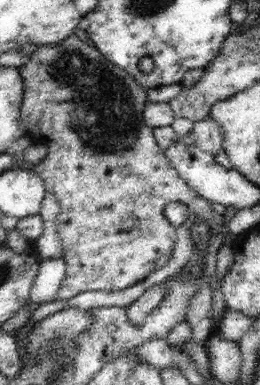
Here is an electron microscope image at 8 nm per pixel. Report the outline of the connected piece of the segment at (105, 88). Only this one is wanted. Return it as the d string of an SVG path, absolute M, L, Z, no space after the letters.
M77 33L71 34L69 38L59 45L41 45L41 48L39 46L36 52L29 55L27 62L19 68L19 72L21 73L21 77L23 77L24 92L20 113L26 134L31 136L32 143L48 145L49 148L48 154L44 159L40 163L35 164L35 166L31 166L31 170L35 171L43 179L46 192L53 193L57 197L60 206L56 227L59 238L61 238L62 241L63 258L65 258L67 264L67 275L62 281L57 295L51 300L52 302L55 302L55 300L69 300L71 297L82 294L83 292L95 290L124 290L125 288L134 286L138 281L143 281L151 272L163 269L164 266L169 263L169 260L172 260L177 241L176 227L167 220L163 212L165 204L168 202L181 201L185 203L190 208L190 212L209 221L211 233L219 234L220 231L222 234L225 234L222 237L223 240L228 233L228 229L227 224L225 225L225 223L222 223L222 214L214 211L211 207L212 203L200 197L187 182L179 176L179 173L167 160L165 153L160 149L157 139L153 134L153 127L145 123L145 119L143 119L143 110L145 110L145 105L148 102L148 89L139 85L137 79L135 79L132 74L129 74L126 70L109 62L99 53L99 50L93 44L79 38Z

